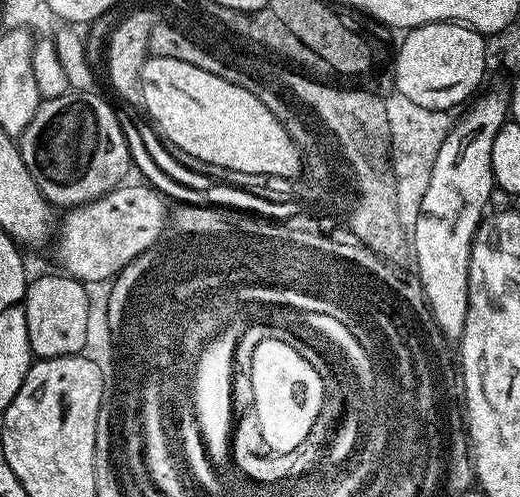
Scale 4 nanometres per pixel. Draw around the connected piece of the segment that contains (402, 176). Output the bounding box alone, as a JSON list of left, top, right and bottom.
[383,93,453,229]

